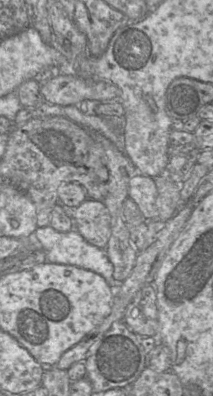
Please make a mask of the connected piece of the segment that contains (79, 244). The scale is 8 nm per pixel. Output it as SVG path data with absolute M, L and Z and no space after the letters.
M50 225L38 227L33 241L44 250L49 263L74 265L101 275L112 289L118 289L122 282L113 278L113 265L105 249L88 243L81 234L72 229L58 232Z

